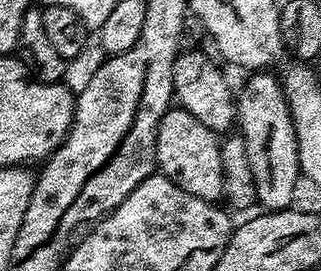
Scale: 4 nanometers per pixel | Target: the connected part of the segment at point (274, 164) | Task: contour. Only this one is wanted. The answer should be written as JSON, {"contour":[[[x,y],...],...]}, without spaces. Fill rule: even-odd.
{"contour":[[[255,71],[237,93],[237,129],[244,139],[245,151],[248,152],[249,167],[255,180],[258,204],[267,211],[288,208],[295,197],[295,184],[301,177],[299,168],[299,140],[295,137],[295,124],[291,121],[291,109],[287,105],[287,94],[283,92],[280,78],[271,71]]]}

